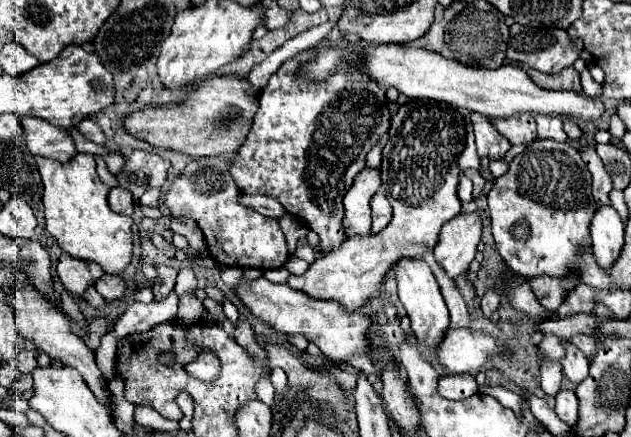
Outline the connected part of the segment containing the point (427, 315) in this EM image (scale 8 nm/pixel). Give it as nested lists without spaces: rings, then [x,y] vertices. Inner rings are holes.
[[[401,260],[393,268],[393,272],[395,272],[397,284],[399,284],[399,300],[405,306],[407,316],[411,318],[411,330],[413,330],[417,342],[429,350],[435,350],[441,344],[445,330],[449,328],[449,310],[441,296],[439,284],[433,278],[433,272],[427,268],[427,264],[423,260]]]

